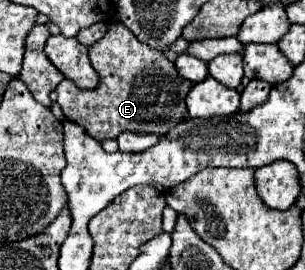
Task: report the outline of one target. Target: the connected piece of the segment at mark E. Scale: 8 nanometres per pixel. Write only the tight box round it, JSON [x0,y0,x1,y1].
[56,23,194,141]

